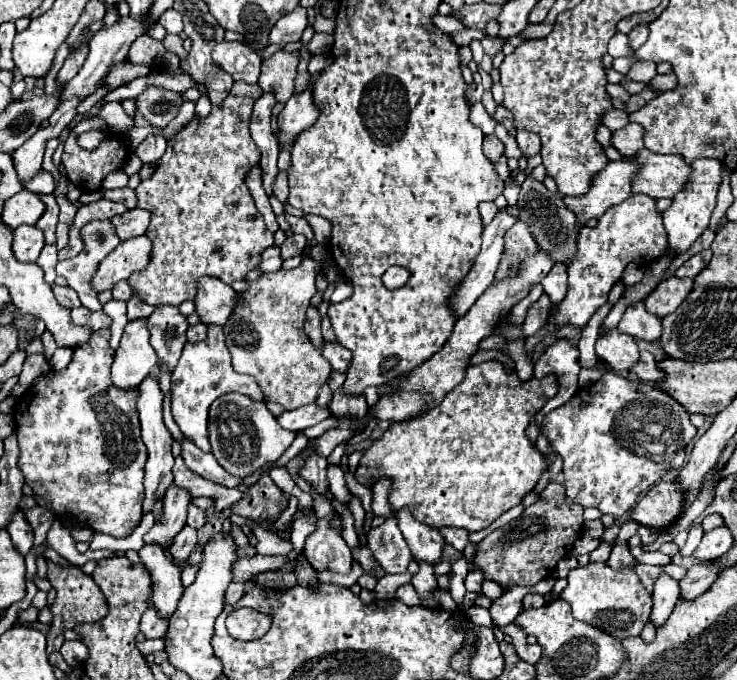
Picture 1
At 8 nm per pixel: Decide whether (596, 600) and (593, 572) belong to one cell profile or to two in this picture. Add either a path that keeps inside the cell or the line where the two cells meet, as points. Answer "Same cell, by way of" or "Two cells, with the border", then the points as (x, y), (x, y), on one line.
Same cell, by way of (595, 587)

